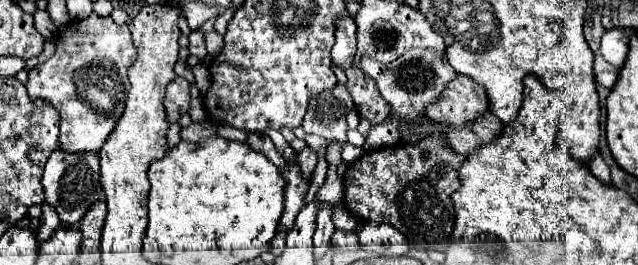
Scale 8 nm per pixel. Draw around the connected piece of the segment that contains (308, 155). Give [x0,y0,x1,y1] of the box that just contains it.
[297,147,319,177]

